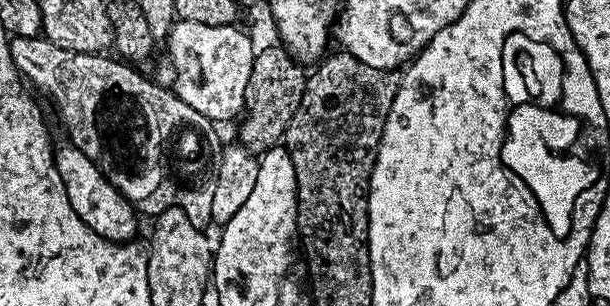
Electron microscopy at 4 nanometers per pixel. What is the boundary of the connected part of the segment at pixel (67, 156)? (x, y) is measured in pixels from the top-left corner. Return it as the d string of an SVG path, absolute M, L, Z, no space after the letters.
M68 143L62 145L60 149L58 146L54 150L55 166L61 175L63 192L69 195L68 202L73 211L77 211L77 215L87 226L106 241L130 242L135 233L136 206L124 198L117 187L77 147Z

